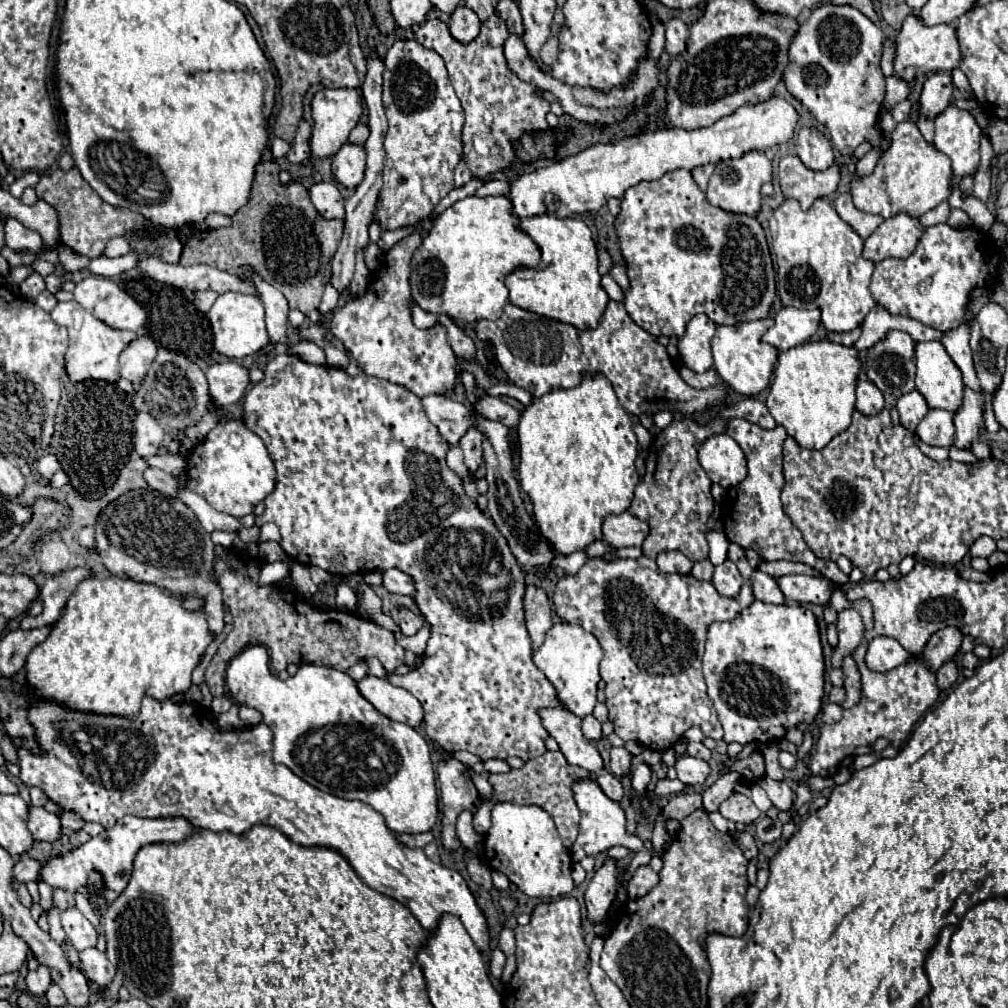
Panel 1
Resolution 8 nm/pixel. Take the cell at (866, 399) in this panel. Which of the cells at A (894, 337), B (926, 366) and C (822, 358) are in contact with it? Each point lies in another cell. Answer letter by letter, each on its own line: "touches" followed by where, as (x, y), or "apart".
A: touches (877, 388)
B: apart
C: touches (855, 394)

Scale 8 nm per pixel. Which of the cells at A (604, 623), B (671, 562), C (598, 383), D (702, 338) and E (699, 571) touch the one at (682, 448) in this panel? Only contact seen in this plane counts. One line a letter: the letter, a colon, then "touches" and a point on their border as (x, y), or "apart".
A: touches (649, 557)
B: touches (677, 551)
C: touches (633, 494)
D: apart
E: touches (700, 559)

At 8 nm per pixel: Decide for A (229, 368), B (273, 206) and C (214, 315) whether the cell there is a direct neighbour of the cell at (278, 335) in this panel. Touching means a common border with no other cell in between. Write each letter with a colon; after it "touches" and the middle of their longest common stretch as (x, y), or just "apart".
A: apart
B: touches (266, 280)
C: touches (264, 316)

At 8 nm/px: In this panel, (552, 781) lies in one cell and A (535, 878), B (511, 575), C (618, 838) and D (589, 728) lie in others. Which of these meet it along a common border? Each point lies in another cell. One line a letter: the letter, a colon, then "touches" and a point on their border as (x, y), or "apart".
A: touches (547, 813)
B: touches (535, 757)
C: touches (577, 806)
D: apart

